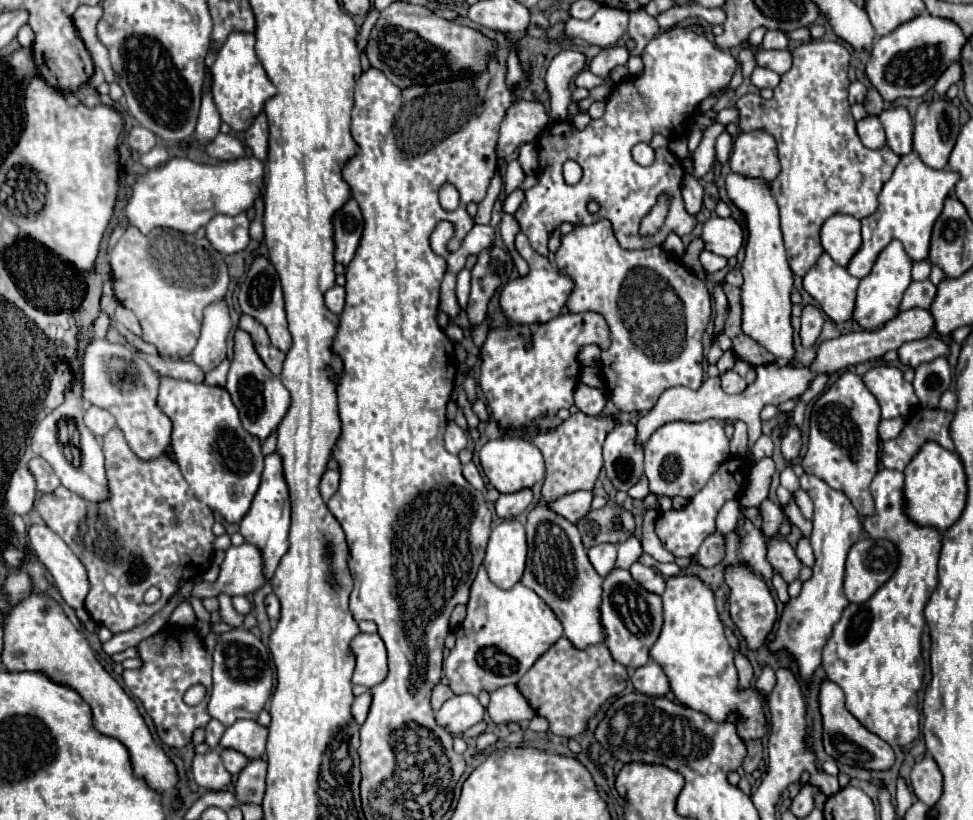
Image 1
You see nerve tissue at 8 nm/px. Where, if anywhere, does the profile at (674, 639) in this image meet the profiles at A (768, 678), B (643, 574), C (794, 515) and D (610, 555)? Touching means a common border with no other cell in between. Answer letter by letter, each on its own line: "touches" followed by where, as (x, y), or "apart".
A: touches (760, 693)
B: touches (665, 587)
C: apart
D: apart

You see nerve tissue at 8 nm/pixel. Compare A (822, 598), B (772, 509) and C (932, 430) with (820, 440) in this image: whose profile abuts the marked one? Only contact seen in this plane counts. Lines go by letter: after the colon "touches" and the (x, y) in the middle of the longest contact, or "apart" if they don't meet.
A: touches (836, 489)
B: apart
C: touches (879, 454)

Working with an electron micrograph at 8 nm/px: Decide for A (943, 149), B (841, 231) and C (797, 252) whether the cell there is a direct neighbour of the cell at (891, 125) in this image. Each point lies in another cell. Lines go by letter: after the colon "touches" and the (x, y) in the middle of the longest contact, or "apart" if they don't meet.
A: touches (912, 134)
B: apart
C: touches (892, 150)

